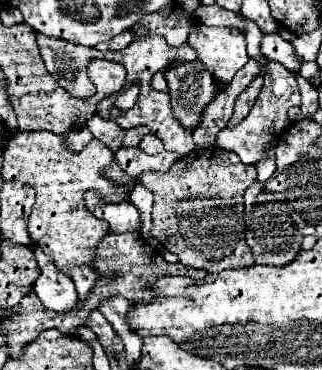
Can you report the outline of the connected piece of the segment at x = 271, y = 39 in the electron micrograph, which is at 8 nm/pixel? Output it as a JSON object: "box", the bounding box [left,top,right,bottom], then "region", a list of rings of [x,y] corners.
{"box":[262,34,302,72],"region":[[[264,34],[264,42],[262,42],[262,52],[270,58],[280,62],[282,66],[286,66],[292,72],[298,72],[298,68],[302,66],[302,62],[294,56],[294,48],[290,42],[286,42],[280,34]]]}

